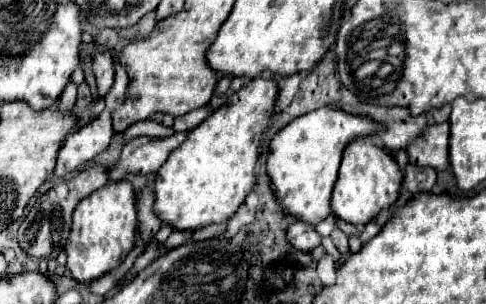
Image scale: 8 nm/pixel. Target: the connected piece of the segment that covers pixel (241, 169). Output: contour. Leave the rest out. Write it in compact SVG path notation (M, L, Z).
M252 78L226 104L214 110L200 126L190 130L188 138L168 156L156 176L154 210L162 222L168 222L174 230L196 230L208 224L220 224L240 208L248 192L256 186L254 168L260 154L260 136L256 136L256 126L268 124L276 116L276 96L278 82L274 78Z

